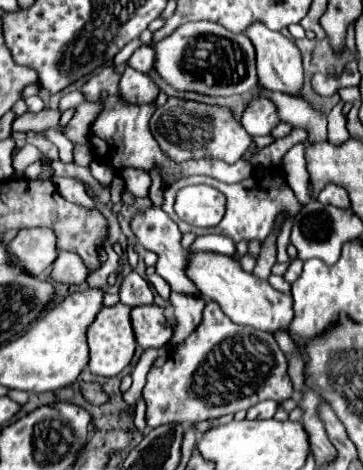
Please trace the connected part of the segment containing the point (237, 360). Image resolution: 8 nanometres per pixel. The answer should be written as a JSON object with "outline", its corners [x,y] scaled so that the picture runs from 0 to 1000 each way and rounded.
{"outline":[[[570,643],[537,706],[471,745],[460,770],[444,783],[421,779],[410,787],[405,817],[394,826],[410,911],[466,898],[532,902],[554,894],[598,894],[620,881],[680,872],[725,851],[774,860],[802,843],[807,817],[791,796],[791,762],[763,736],[752,711],[653,694],[592,643]]]}

